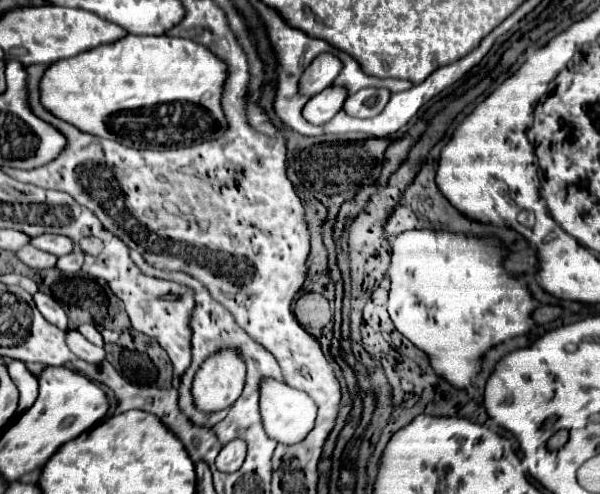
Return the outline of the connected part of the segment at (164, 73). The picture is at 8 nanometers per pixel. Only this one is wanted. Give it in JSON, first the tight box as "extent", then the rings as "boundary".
{"extent":[39,34,227,148],"boundary":[[[127,34],[127,38],[123,38],[123,42],[115,42],[115,46],[99,46],[99,50],[91,50],[91,54],[79,54],[79,58],[67,58],[47,66],[39,82],[39,102],[53,116],[73,124],[75,128],[105,140],[115,140],[129,148],[185,148],[211,138],[219,138],[227,130],[221,110],[225,78],[227,66],[205,46],[193,40],[169,38],[165,34]]]}

